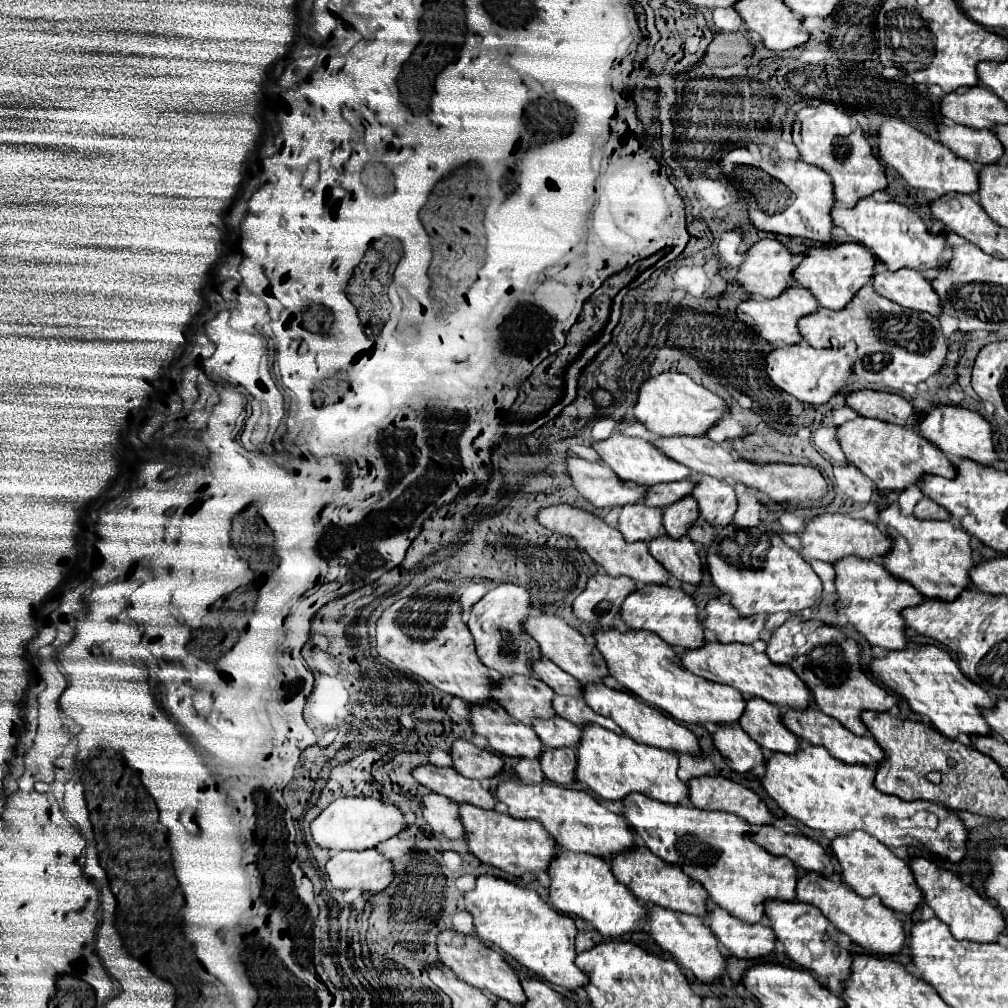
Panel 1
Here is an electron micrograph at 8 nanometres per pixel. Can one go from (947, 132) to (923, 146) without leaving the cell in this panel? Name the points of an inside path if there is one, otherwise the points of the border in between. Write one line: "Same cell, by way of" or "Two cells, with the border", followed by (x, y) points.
Two cells, with the border (935, 137), (958, 157), (967, 159), (978, 167)

